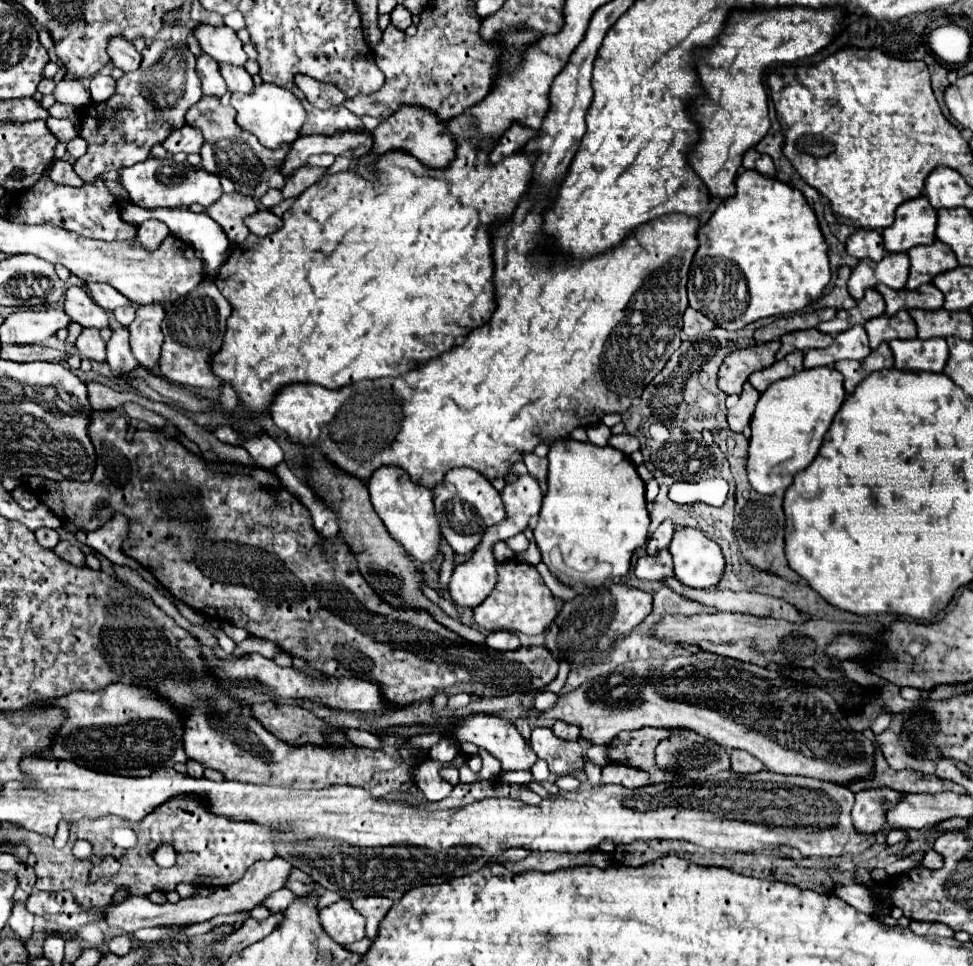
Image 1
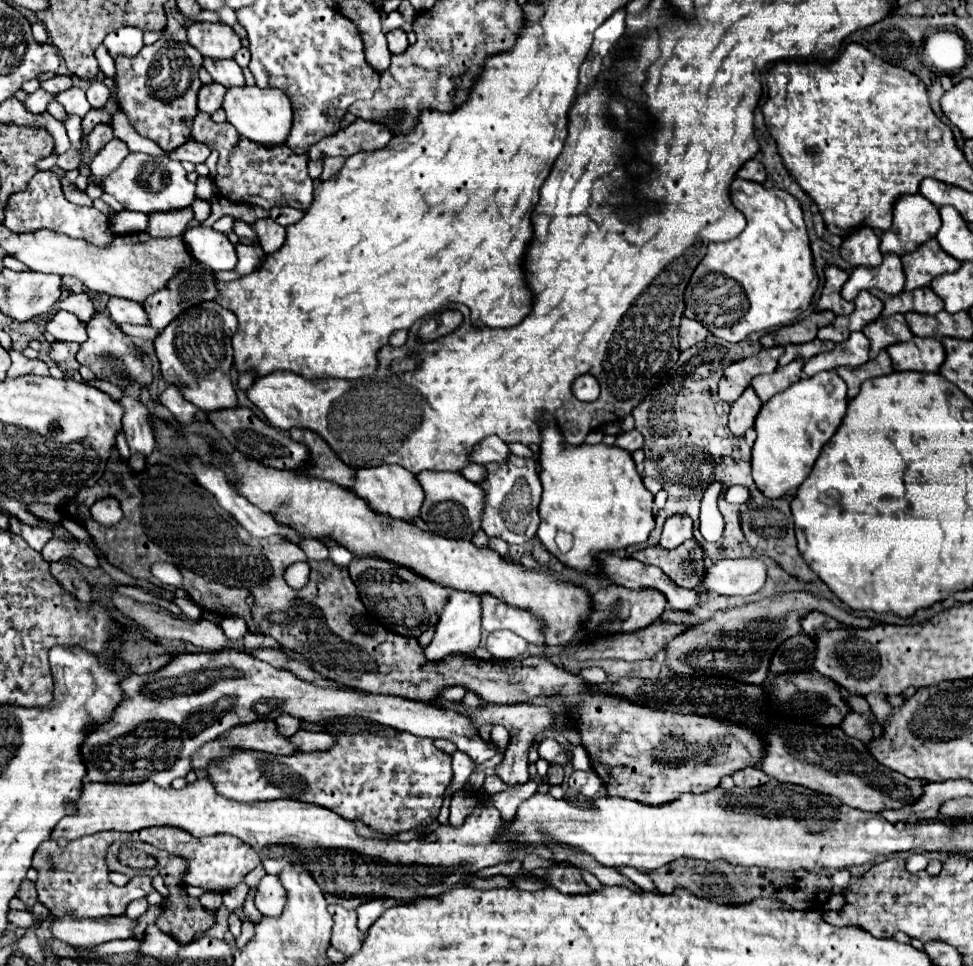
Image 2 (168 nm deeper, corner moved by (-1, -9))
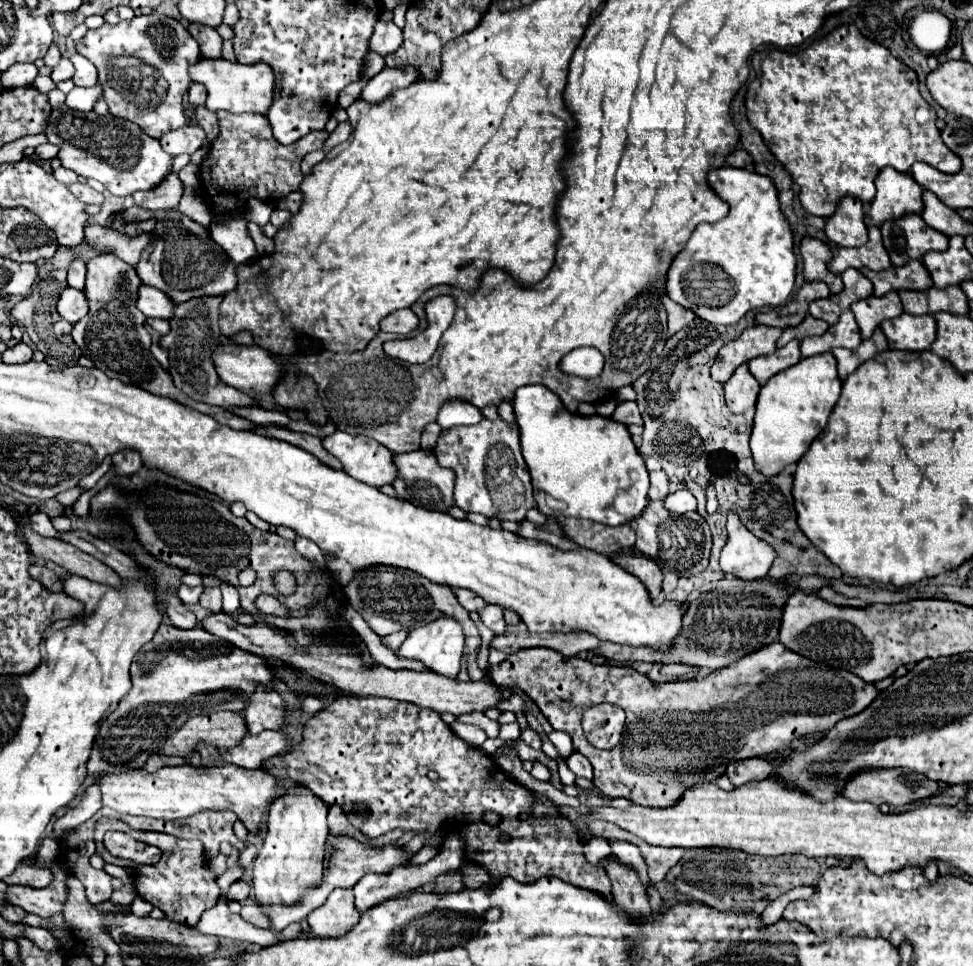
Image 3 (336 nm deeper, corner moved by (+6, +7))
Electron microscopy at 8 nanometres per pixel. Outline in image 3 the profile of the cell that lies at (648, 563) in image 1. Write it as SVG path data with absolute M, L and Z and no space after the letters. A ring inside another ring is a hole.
M649 500L643 514L631 520L629 526L637 532L635 548L651 556L661 570L675 572L677 576L693 576L701 574L707 568L711 552L711 532L705 518L699 512L671 514L663 506L663 500Z

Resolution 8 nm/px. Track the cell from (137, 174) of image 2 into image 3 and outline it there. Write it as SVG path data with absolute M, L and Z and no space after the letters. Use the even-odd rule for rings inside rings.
M61 104L51 110L49 122L43 134L47 136L47 142L59 146L57 158L61 160L63 168L73 170L81 178L99 180L113 196L131 196L137 190L155 188L155 184L159 184L173 168L173 158L161 148L159 140L147 136L137 124L131 124L129 120L119 120L117 116L111 116L111 114L99 116L95 112L77 112Z

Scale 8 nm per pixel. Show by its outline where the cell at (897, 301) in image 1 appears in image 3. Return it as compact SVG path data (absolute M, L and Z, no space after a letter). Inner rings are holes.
M909 260L903 266L889 266L881 272L873 272L869 268L861 268L861 272L873 282L875 296L883 296L889 290L927 290L933 286L933 280L921 260Z

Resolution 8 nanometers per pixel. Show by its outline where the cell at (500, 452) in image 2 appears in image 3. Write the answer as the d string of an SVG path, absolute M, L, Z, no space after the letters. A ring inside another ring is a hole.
M449 400L439 408L437 424L445 430L451 426L459 426L459 424L475 424L481 418L483 416L481 416L479 408L475 408L473 404L467 404L463 400Z

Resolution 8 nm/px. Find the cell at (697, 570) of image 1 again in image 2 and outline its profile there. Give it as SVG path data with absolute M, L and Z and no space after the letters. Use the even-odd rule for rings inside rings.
M746 558L742 560L742 566L738 566L736 560L720 560L708 568L702 576L702 586L706 592L722 594L722 596L750 596L756 594L766 580L766 566L758 558Z

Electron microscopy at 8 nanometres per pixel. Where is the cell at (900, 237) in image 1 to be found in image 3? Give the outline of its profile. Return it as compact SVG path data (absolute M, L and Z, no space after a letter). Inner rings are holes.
M891 166L881 168L877 180L877 194L867 208L865 222L881 226L885 220L899 218L903 214L919 214L923 208L923 188L909 176Z

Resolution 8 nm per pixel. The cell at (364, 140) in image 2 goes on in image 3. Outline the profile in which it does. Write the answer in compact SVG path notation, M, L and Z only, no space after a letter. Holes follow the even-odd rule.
M385 66L377 76L369 80L369 84L361 92L361 98L365 98L367 102L381 102L391 90L405 88L413 84L417 78L419 78L419 72L413 66L403 66L403 68Z

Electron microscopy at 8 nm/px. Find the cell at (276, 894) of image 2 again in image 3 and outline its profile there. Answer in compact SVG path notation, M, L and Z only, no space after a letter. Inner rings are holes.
M237 880L235 884L231 884L231 888L223 894L223 898L227 902L245 902L247 900L247 882L245 880ZM239 882L239 884L237 884Z

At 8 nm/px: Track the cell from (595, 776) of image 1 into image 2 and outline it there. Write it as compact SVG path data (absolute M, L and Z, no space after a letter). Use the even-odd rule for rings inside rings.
M554 738L540 740L538 754L540 754L540 758L544 758L552 764L568 764L570 762L570 752L564 746L560 746Z

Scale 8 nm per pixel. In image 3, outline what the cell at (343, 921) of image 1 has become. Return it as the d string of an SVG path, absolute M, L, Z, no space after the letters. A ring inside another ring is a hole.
M345 888L333 890L325 900L325 904L307 916L307 922L315 932L315 936L337 938L347 934L361 918L353 900L355 900L353 890Z

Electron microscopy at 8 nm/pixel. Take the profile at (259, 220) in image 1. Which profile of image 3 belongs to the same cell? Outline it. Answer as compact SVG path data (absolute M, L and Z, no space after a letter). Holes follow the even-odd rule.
M275 208L275 210L273 210L273 214L271 214L271 224L273 224L273 226L277 226L277 228L285 228L285 226L289 226L289 220L291 220L289 210Z

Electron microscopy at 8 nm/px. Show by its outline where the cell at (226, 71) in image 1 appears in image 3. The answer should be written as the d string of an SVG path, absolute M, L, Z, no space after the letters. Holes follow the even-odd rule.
M189 24L189 34L197 40L205 58L221 58L221 36L205 24Z

